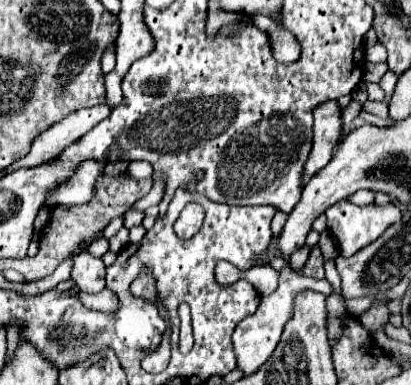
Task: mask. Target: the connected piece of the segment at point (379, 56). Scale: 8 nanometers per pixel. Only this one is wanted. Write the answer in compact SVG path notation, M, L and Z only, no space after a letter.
M377 42L370 48L365 48L364 57L366 62L381 63L387 60L387 52L384 46Z

